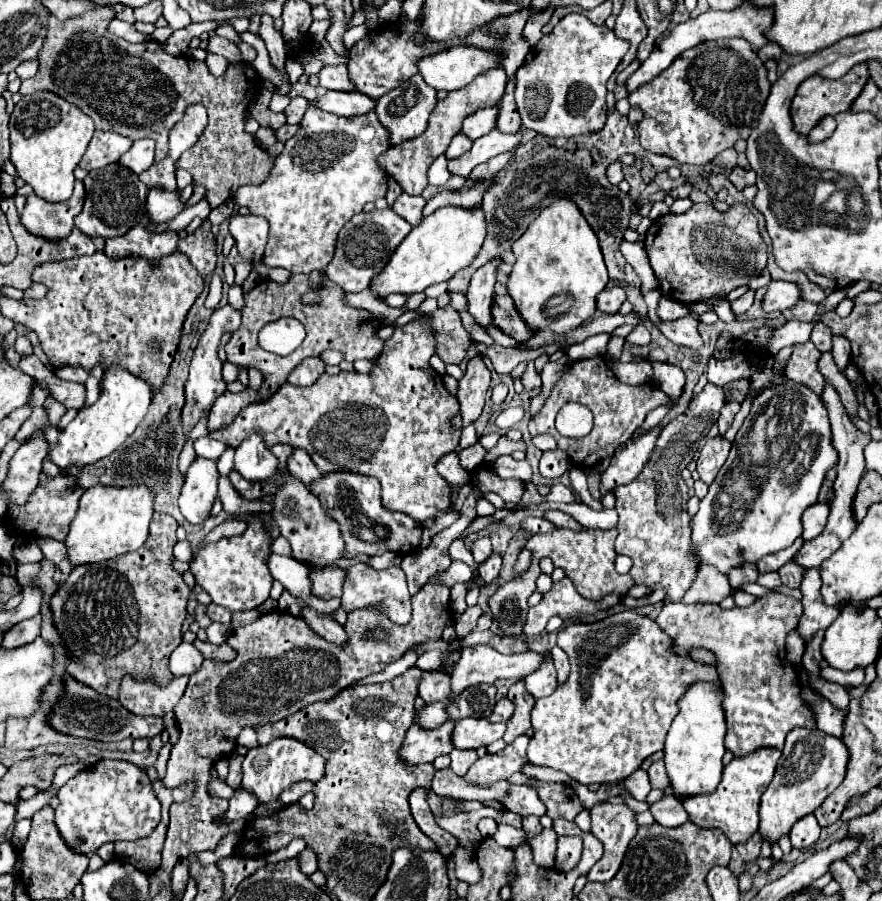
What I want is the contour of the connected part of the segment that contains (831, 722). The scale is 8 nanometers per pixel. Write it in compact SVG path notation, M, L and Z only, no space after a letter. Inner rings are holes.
M804 686L804 692L806 700L810 704L814 704L814 708L818 708L818 720L816 720L816 726L818 730L834 736L834 738L840 738L842 736L842 720L846 718L846 712L834 712L834 708L830 708L830 704L826 704L826 700L818 694L814 694L810 688Z

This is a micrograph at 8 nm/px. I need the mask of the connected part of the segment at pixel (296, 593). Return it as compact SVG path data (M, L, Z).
M272 554L270 560L268 560L268 566L270 566L274 580L278 580L296 600L300 600L302 606L308 606L314 612L328 616L328 618L332 618L332 614L340 608L340 598L332 598L326 601L312 594L310 568L306 564L294 560L294 558L288 558L288 556Z

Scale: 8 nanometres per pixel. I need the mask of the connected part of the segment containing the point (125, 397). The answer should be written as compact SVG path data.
M110 368L102 378L102 392L96 404L86 410L78 410L76 418L60 430L58 444L48 444L48 460L52 460L62 472L70 466L84 468L112 454L142 422L152 400L152 390L144 380L130 376L124 368Z

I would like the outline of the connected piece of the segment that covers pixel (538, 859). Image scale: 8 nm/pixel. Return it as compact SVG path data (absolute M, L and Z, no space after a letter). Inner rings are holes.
M542 830L538 836L530 838L528 844L534 854L534 863L542 868L553 868L556 858L556 832Z

